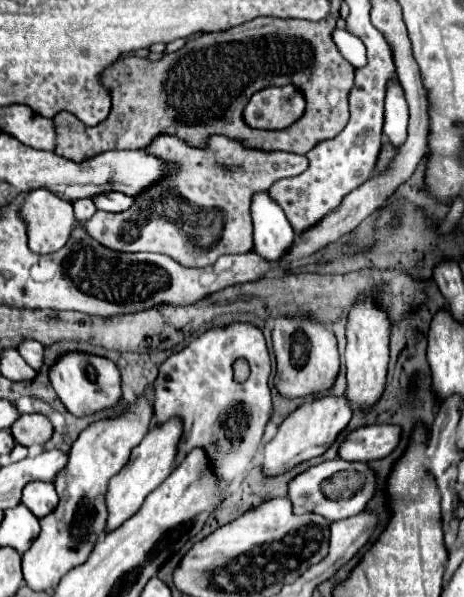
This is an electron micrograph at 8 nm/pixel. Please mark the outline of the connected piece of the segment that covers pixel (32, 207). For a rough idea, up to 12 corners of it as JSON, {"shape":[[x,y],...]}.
{"shape":[[49,190],[21,204],[29,248],[61,250],[75,225],[73,205]]}

